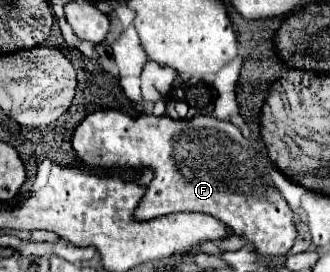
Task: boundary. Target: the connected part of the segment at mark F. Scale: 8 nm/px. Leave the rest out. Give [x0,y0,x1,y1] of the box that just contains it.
[72,110,296,256]

